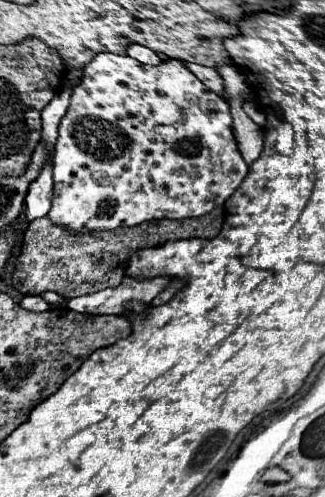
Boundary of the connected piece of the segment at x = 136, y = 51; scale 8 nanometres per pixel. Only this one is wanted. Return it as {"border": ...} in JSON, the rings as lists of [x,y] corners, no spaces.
{"border":[[[129,44],[127,54],[129,54],[131,58],[143,62],[143,64],[161,64],[161,58],[159,58],[153,50],[149,50],[149,48],[141,46],[141,44]]]}

